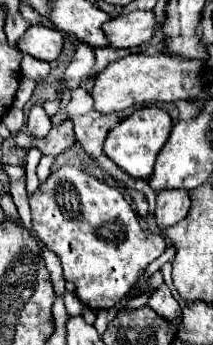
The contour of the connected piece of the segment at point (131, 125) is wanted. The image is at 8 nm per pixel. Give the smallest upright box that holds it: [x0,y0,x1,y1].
[105,106,173,178]

